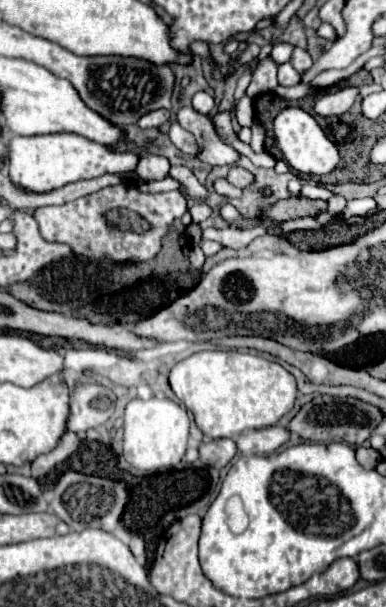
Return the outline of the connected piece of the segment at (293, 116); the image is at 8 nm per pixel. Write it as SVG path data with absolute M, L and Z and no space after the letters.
M288 107L282 110L274 120L276 142L284 154L284 160L298 172L304 174L328 174L342 162L338 146L328 138L325 130L315 121L314 117L300 108Z

